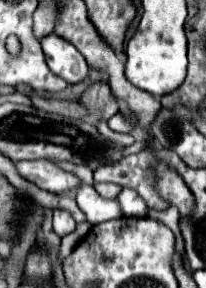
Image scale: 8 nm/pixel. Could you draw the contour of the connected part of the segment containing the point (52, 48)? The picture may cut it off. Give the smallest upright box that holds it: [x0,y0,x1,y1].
[40,34,88,84]

